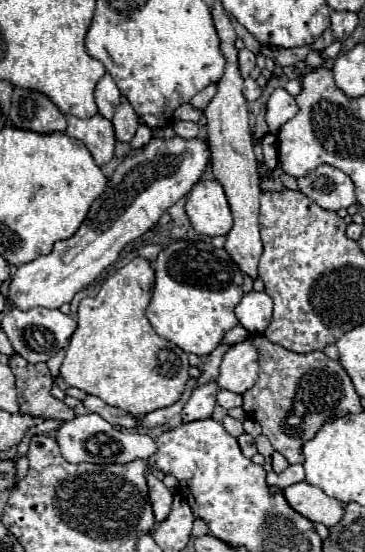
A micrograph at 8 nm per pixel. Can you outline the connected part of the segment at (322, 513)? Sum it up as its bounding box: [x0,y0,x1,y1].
[283,482,343,528]

